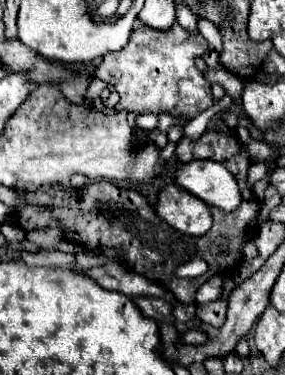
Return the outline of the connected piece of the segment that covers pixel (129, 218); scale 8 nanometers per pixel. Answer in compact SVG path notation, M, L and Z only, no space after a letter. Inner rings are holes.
M214 131L204 133L198 141L190 141L190 139L182 137L180 143L178 143L178 147L176 147L176 155L182 159L182 163L190 163L190 161L194 161L194 159L212 159L212 161L222 163L234 177L238 175L236 181L238 181L238 185L240 185L242 205L240 205L236 211L232 211L232 213L226 213L226 211L220 211L220 209L212 207L212 211L214 211L214 227L212 227L206 235L202 235L202 237L198 237L198 239L194 239L192 235L184 235L184 233L180 233L180 231L168 227L168 223L164 223L164 221L154 221L154 209L152 209L152 213L150 213L150 223L146 223L146 207L150 207L150 205L146 203L144 195L140 195L138 191L132 191L132 189L120 189L120 187L116 187L116 185L110 183L110 181L88 183L88 187L84 187L84 189L74 189L74 191L64 191L64 189L60 189L60 187L50 187L50 189L48 189L48 187L40 187L40 189L34 191L34 193L18 191L18 193L28 201L28 211L20 211L20 215L18 215L18 225L20 225L24 231L36 229L36 227L40 227L40 229L46 229L46 227L62 227L62 229L66 231L66 239L68 239L68 241L76 241L76 243L82 243L82 245L90 245L92 249L98 249L98 247L116 247L116 249L120 249L120 245L122 245L122 249L124 249L124 259L126 259L126 263L130 265L130 269L132 269L134 273L144 275L144 277L148 277L152 283L156 283L156 285L168 289L170 293L174 293L174 297L176 297L180 303L194 303L194 293L196 293L196 289L198 289L206 279L210 279L212 275L216 275L218 269L222 269L224 273L232 273L232 271L236 269L236 265L238 265L238 261L240 261L240 247L242 247L246 241L252 241L254 235L256 235L256 231L258 231L258 219L256 219L258 203L254 201L254 193L248 189L246 179L242 181L242 177L240 177L240 171L248 175L250 157L248 157L246 147L244 147L238 139L226 137L226 135L218 135L218 133L214 133ZM234 157L248 157L248 165L244 165L244 169L232 169L232 165L230 165L228 161L232 161ZM36 205L50 205L50 207L54 205L54 211L40 211L40 213L36 215ZM192 257L204 259L210 269L208 269L204 275L192 277L192 279L182 279L182 277L174 275L176 269L178 269L180 265L184 265L186 261L190 261Z

